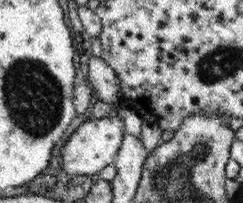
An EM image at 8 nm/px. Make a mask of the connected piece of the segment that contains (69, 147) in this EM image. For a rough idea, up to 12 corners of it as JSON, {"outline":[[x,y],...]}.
{"outline":[[84,122],[60,148],[66,176],[114,164],[124,122]]}

